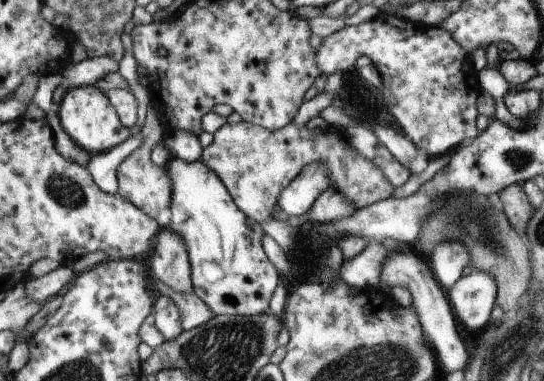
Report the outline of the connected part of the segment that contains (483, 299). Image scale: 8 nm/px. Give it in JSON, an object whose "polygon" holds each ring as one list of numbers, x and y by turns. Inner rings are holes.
{"polygon":[[470,270,446,295,458,321,478,331,492,323,492,309,497,304,497,284,484,271]]}

